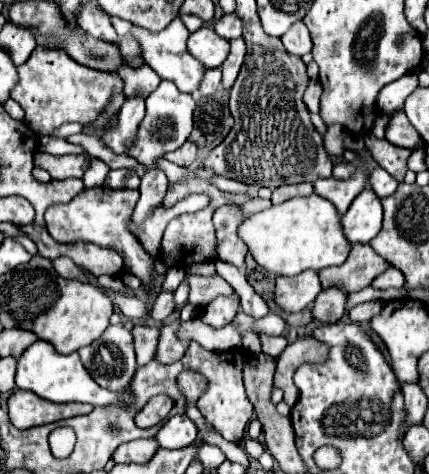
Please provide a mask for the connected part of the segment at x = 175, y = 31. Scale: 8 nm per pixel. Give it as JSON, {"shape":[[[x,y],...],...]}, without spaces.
{"shape":[[[176,16],[176,18],[170,22],[170,26],[166,26],[166,28],[164,28],[162,32],[158,32],[158,34],[150,34],[148,30],[142,30],[142,28],[130,24],[130,22],[120,20],[120,18],[112,18],[112,26],[116,28],[118,36],[124,36],[126,32],[132,32],[132,34],[138,38],[138,42],[142,44],[142,50],[144,50],[144,60],[146,60],[146,64],[150,64],[162,80],[174,82],[180,92],[192,94],[194,90],[198,90],[206,68],[204,68],[202,62],[198,62],[198,60],[188,52],[186,40],[188,40],[190,32],[188,32],[188,28],[182,24],[180,16]]]}

